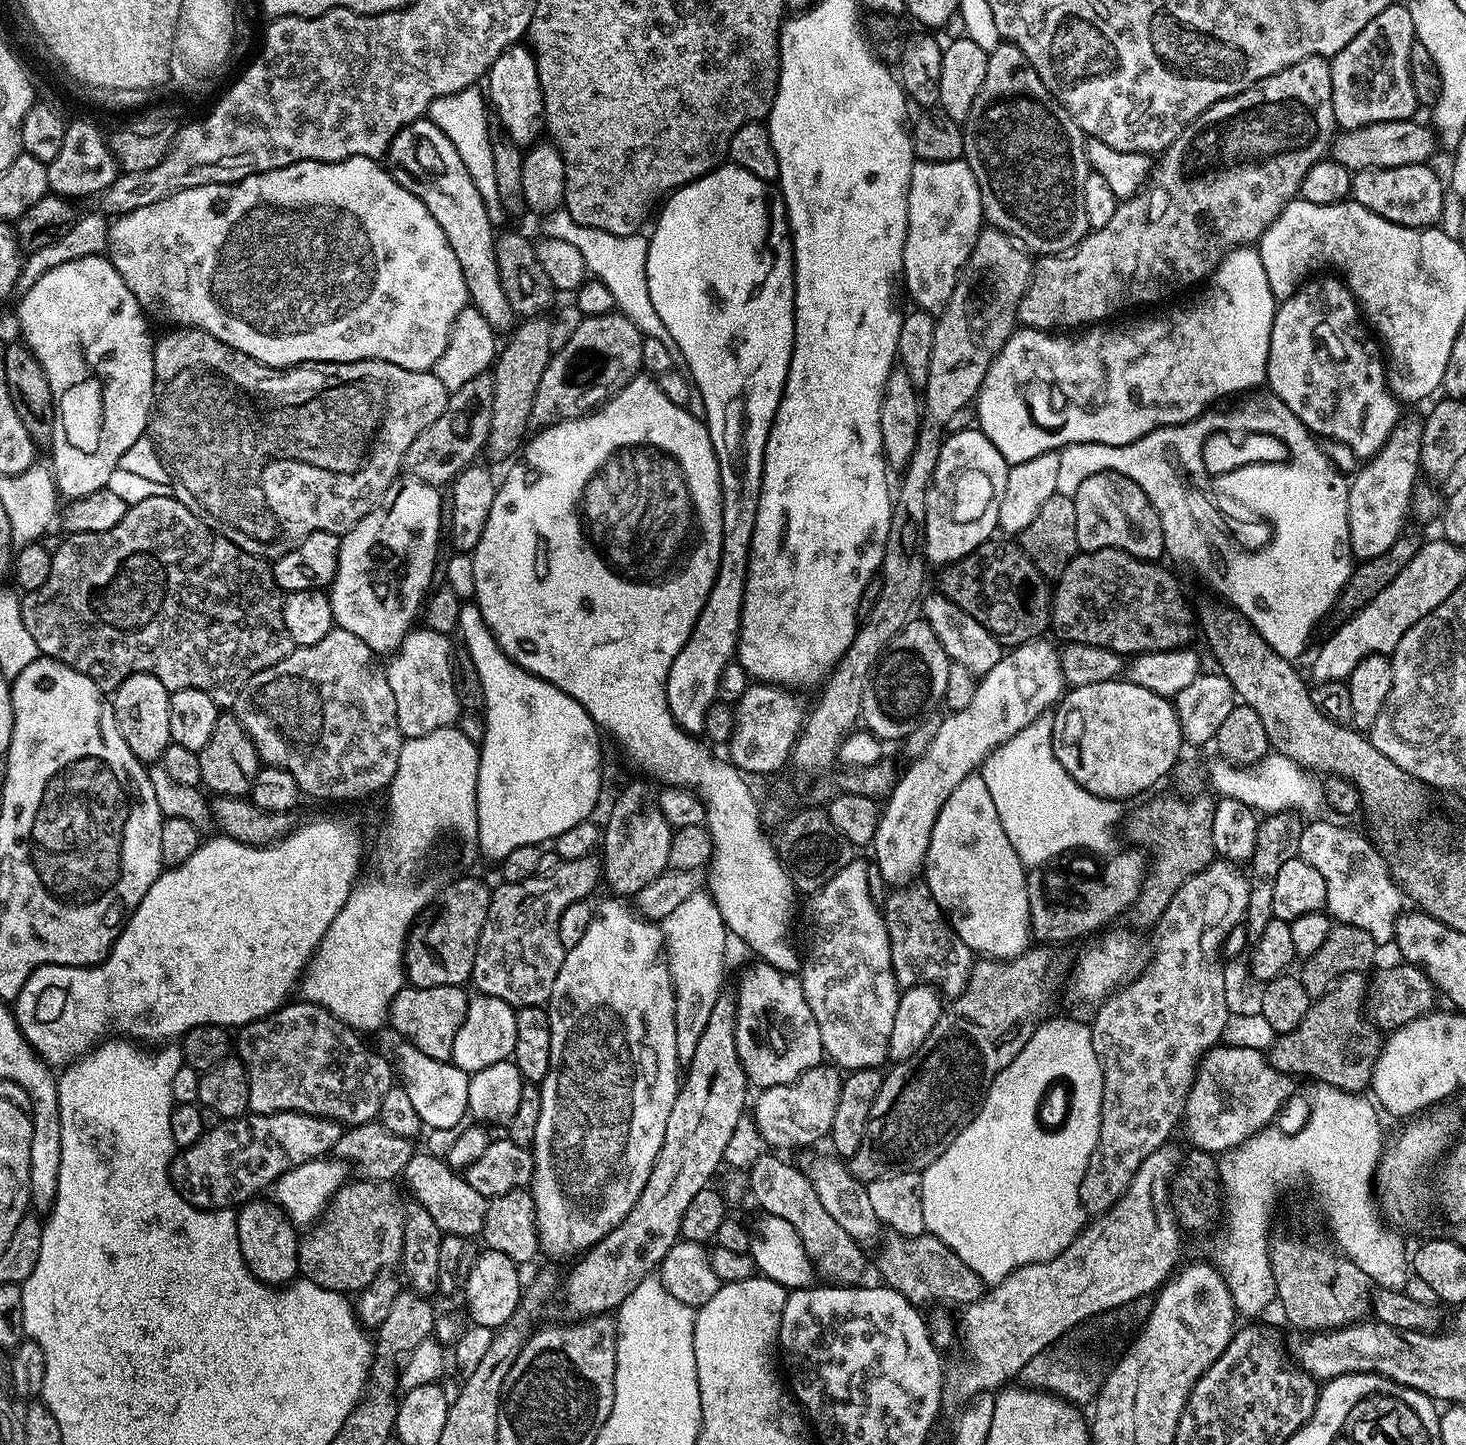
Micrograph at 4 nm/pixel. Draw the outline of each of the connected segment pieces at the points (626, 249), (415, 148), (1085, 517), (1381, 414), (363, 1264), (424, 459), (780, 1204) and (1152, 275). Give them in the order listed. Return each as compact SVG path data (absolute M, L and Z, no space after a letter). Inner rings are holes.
M567 210L547 213L543 220L543 235L570 242L575 249L580 250L582 258L585 259L587 271L592 276L596 275L604 283L605 290L609 292L606 293L618 311L626 318L637 321L645 336L659 338L666 345L666 350L670 350L673 365L683 365L684 359L674 338L670 338L670 330L666 330L666 326L662 326L662 318L658 318L658 310L654 310L654 302L650 302L650 290L646 286L648 236L644 234L619 236L610 234L606 230L587 228L574 222L574 218Z
M418 119L407 124L392 139L386 153L386 167L399 184L406 186L406 190L410 190L410 194L418 197L422 206L434 214L434 222L442 226L442 234L446 234L446 242L450 242L458 266L462 266L462 278L468 287L471 307L477 308L497 333L507 333L513 327L514 313L502 291L502 280L498 278L494 225L454 143L432 120Z
M1121 472L1090 474L1078 486L1074 502L1074 519L1078 522L1078 549L1097 552L1113 548L1139 560L1159 561L1165 555L1163 528L1150 498L1129 476Z
M1332 274L1309 279L1296 289L1293 296L1279 301L1274 326L1270 330L1266 388L1272 391L1269 393L1275 399L1292 405L1312 428L1328 432L1331 436L1339 436L1353 457L1376 456L1378 450L1382 450L1384 439L1396 429L1402 419L1401 401L1388 391L1386 360L1382 355L1381 345L1366 327L1347 284Z
M363 1178L357 1179L357 1184L353 1182L345 1183L343 1188L339 1188L335 1196L332 1197L328 1207L324 1210L324 1215L307 1229L308 1232L303 1233L300 1240L300 1249L298 1250L298 1262L300 1263L299 1275L305 1280L314 1282L318 1286L322 1286L326 1290L334 1290L335 1292L342 1292L345 1294L359 1294L365 1288L371 1286L381 1274L387 1273L392 1270L392 1267L401 1263L400 1255L402 1254L402 1242L404 1241L404 1205L405 1201L400 1200L400 1192L395 1187L395 1183L386 1180L366 1180Z
M491 375L470 378L466 386L449 395L446 410L410 442L410 450L404 455L403 471L408 471L413 476L411 479L420 484L444 486L455 480L462 469L479 457L476 456L479 452L485 451L490 434L490 410L494 410Z
M779 1155L760 1156L752 1164L752 1169L747 1169L748 1192L750 1196L760 1203L761 1213L786 1218L804 1243L808 1259L812 1261L815 1271L822 1272L826 1279L836 1286L856 1286L861 1283L864 1276L865 1249L857 1244L834 1218L822 1206L818 1194L814 1194L814 1186L807 1171L795 1168L784 1160L779 1160Z
M1325 57L1302 58L1302 62L1294 62L1294 66L1286 66L1282 70L1262 78L1256 84L1239 92L1237 96L1219 100L1217 104L1207 108L1201 116L1191 120L1182 130L1182 134L1178 134L1176 141L1165 148L1159 159L1155 161L1147 181L1140 191L1135 196L1131 196L1129 200L1117 203L1110 222L1101 228L1089 231L1082 243L1072 249L1070 254L1041 256L1033 263L1032 277L1022 294L1022 302L1018 302L1017 321L1025 328L1037 328L1043 332L1080 330L1085 326L1096 326L1101 322L1111 321L1115 317L1112 316L1115 312L1124 312L1127 308L1138 307L1139 304L1156 304L1159 300L1166 299L1168 288L1188 288L1191 284L1199 285L1201 282L1207 281L1220 264L1220 259L1227 252L1233 252L1235 248L1255 245L1259 241L1260 235L1274 222L1274 218L1278 218L1280 211L1299 193L1302 178L1306 178L1310 166L1325 159L1326 153L1332 147L1332 141L1338 132L1338 125L1334 118L1334 102L1330 86L1331 69L1332 65Z

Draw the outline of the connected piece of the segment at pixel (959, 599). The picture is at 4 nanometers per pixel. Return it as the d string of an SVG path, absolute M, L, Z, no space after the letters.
M993 538L961 560L947 565L940 576L939 591L950 598L970 618L974 618L1005 646L1025 644L1049 631L1052 623L1053 589L1049 577L1034 566L1019 543Z

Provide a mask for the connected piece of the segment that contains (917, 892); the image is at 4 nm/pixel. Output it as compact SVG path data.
M916 882L897 887L887 893L882 911L892 943L892 969L896 983L901 986L922 983L935 986L945 997L961 996L972 973L974 953L955 933L928 889Z

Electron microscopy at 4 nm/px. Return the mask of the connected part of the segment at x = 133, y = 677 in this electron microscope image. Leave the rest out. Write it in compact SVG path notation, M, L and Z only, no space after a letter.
M135 672L127 676L111 693L110 703L118 722L118 730L122 730L122 738L126 738L126 746L130 746L130 750L141 762L159 761L166 746L172 743L168 688L148 672Z

